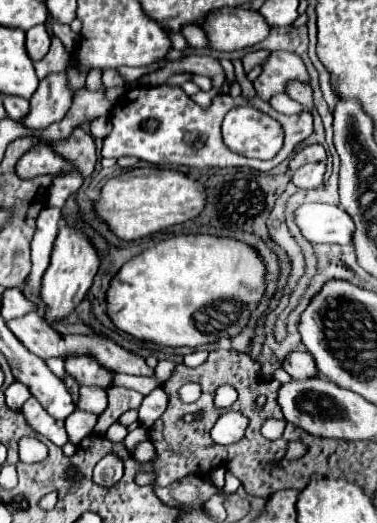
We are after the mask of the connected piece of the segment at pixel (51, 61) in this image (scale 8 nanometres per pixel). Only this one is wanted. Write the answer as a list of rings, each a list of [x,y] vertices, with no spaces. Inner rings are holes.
[[[54,37],[48,55],[42,61],[34,63],[34,69],[36,69],[38,79],[42,81],[42,79],[46,79],[52,73],[62,73],[66,69],[66,63],[68,63],[68,53],[66,53],[64,45],[60,43],[60,39]]]

